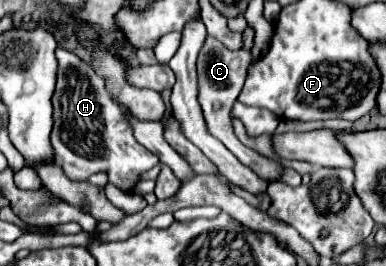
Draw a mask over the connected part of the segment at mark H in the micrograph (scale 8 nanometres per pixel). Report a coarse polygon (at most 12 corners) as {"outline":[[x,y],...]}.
{"outline":[[57,48],[51,146],[65,174],[131,192],[157,156],[87,62]]}

